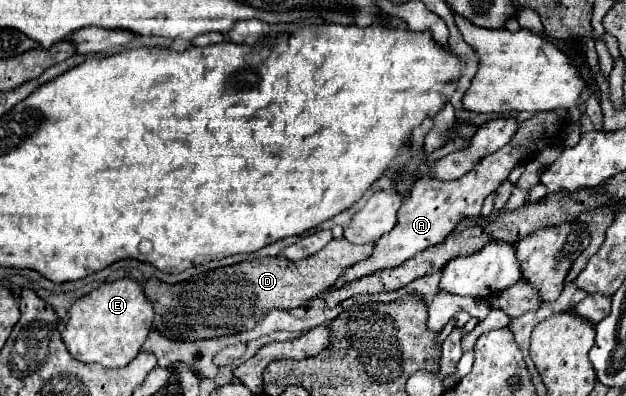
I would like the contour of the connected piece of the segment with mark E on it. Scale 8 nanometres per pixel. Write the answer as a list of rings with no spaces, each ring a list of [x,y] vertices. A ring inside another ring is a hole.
[[[117,279],[113,283],[103,283],[99,289],[93,289],[91,293],[77,299],[67,311],[67,321],[65,319],[61,321],[59,331],[65,347],[75,359],[83,363],[99,363],[103,367],[115,369],[133,361],[133,357],[141,351],[143,341],[147,339],[151,327],[153,327],[153,305],[147,301],[141,285],[135,279]]]

